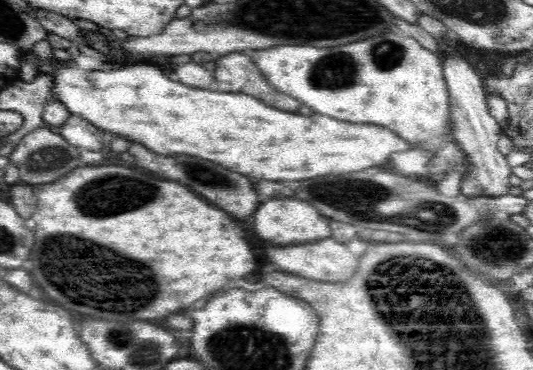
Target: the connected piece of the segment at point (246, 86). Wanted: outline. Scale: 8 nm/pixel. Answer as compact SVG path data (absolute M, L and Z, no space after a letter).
M228 53L220 55L215 62L216 69L214 71L214 86L210 88L218 92L242 92L249 94L262 102L266 102L268 106L274 106L278 110L286 110L286 112L298 112L300 110L300 102L296 102L291 96L286 96L276 90L263 76L255 62L244 53Z

